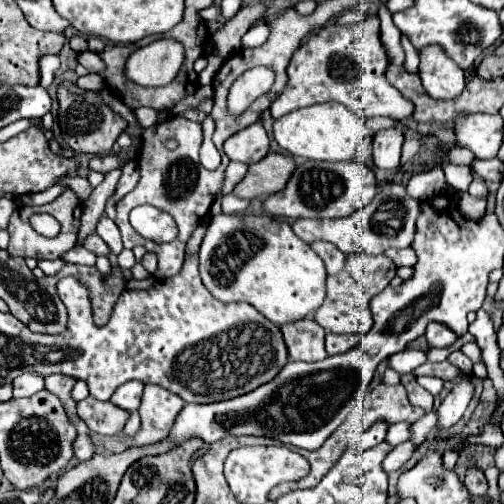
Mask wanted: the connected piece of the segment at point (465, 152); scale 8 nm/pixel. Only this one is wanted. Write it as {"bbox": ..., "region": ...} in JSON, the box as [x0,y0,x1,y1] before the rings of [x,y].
{"bbox":[448,147,475,165],"region":[[[455,147],[448,153],[448,160],[455,165],[470,165],[475,158],[474,154],[467,148]]]}

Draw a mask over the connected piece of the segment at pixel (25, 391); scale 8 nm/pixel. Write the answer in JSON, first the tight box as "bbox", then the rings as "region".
{"bbox":[12,373,44,397],"region":[[[26,373],[16,377],[12,385],[14,385],[14,397],[30,397],[40,389],[44,389],[44,377],[36,373]]]}

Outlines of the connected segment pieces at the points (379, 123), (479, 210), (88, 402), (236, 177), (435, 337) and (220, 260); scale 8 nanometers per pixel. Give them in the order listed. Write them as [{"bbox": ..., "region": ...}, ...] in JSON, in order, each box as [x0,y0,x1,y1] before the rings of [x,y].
[{"bbox":[364,117,398,133],"region":[[[372,117],[372,119],[364,119],[364,125],[372,131],[372,133],[376,133],[376,131],[380,131],[380,129],[386,129],[386,127],[394,127],[398,121],[394,121],[394,119],[390,119],[390,117]]]},{"bbox":[457,192,486,219],"region":[[[468,192],[461,193],[461,198],[457,198],[457,204],[462,215],[471,219],[480,219],[486,211],[486,199],[473,197]]]},{"bbox":[78,397,130,435],"region":[[[86,397],[78,403],[78,417],[86,421],[90,431],[102,433],[102,435],[114,435],[122,423],[130,417],[128,411],[116,407],[110,401],[98,401],[94,397]]]},{"bbox":[222,161,248,195],"region":[[[232,161],[232,163],[228,165],[228,169],[226,169],[226,183],[224,183],[224,187],[222,187],[222,195],[226,195],[226,193],[232,191],[234,183],[238,183],[238,181],[246,175],[246,169],[248,169],[246,163],[234,163],[234,161]]]},{"bbox":[426,323,456,349],"region":[[[430,323],[430,327],[426,329],[426,341],[430,349],[444,349],[450,347],[452,343],[456,343],[456,335],[444,327],[442,323]]]},{"bbox":[200,215,326,325],"region":[[[216,215],[200,245],[200,277],[220,301],[246,301],[280,325],[308,317],[322,305],[326,267],[286,221],[268,215]]]}]

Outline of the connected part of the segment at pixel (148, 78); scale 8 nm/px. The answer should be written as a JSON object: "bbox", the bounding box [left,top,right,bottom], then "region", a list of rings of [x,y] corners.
{"bbox":[124,39,184,87],"region":[[[156,39],[128,57],[124,77],[142,87],[162,87],[176,79],[182,65],[184,45],[176,39]]]}

